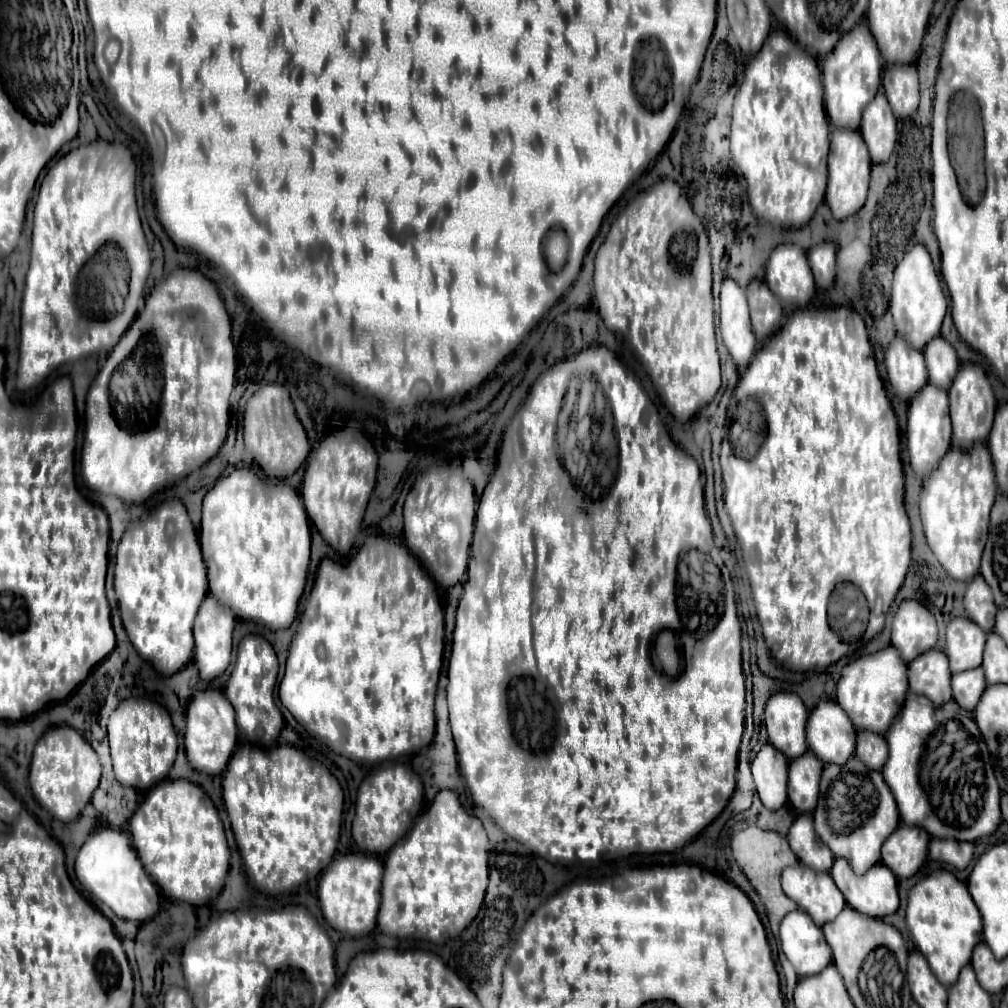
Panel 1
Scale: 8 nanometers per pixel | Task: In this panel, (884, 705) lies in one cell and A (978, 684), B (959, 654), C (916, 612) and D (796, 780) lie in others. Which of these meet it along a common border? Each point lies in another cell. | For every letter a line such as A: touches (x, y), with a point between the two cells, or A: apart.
A: apart
B: apart
C: touches (899, 654)
D: apart

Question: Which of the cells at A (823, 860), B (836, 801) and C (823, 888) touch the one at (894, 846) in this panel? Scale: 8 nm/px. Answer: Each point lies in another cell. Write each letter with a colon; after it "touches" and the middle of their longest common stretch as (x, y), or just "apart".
A: apart
B: touches (885, 841)
C: apart

